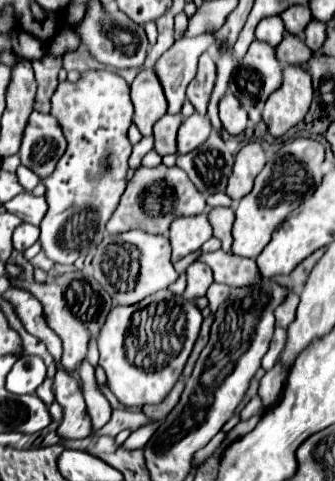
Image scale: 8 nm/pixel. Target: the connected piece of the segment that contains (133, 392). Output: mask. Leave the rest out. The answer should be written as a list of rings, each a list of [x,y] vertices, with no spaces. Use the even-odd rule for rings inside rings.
[[[171,292],[161,294],[155,304],[145,304],[145,310],[151,314],[151,328],[149,322],[147,326],[143,324],[139,316],[143,308],[139,304],[115,306],[97,338],[101,354],[99,366],[107,374],[109,390],[123,406],[145,406],[165,400],[185,368],[203,320],[199,308],[191,300]]]

